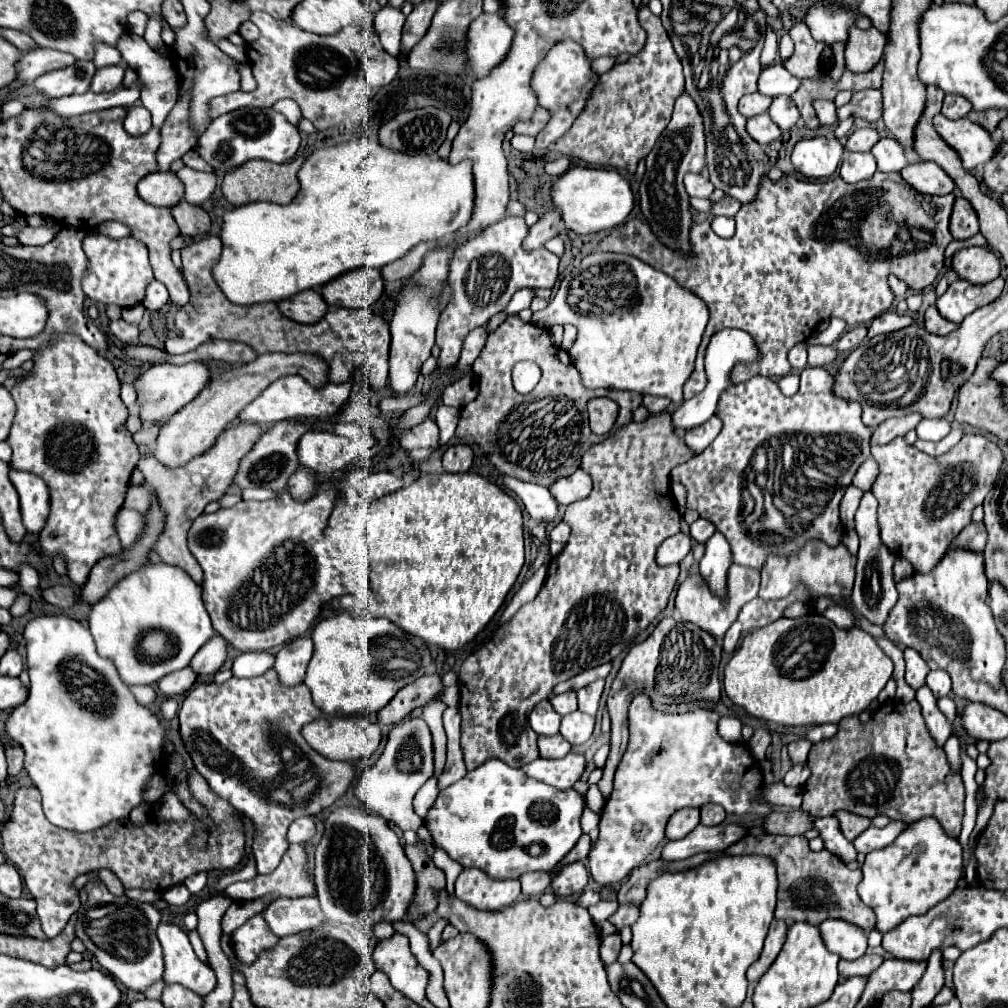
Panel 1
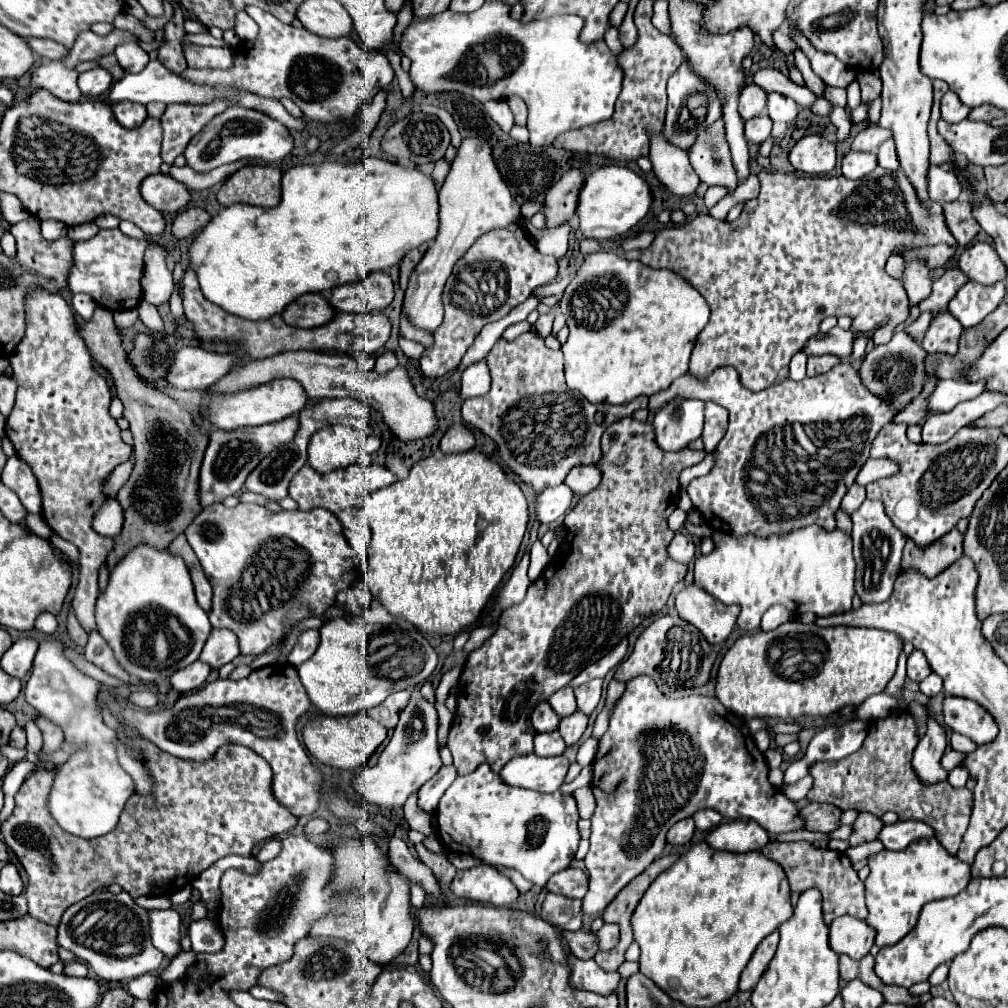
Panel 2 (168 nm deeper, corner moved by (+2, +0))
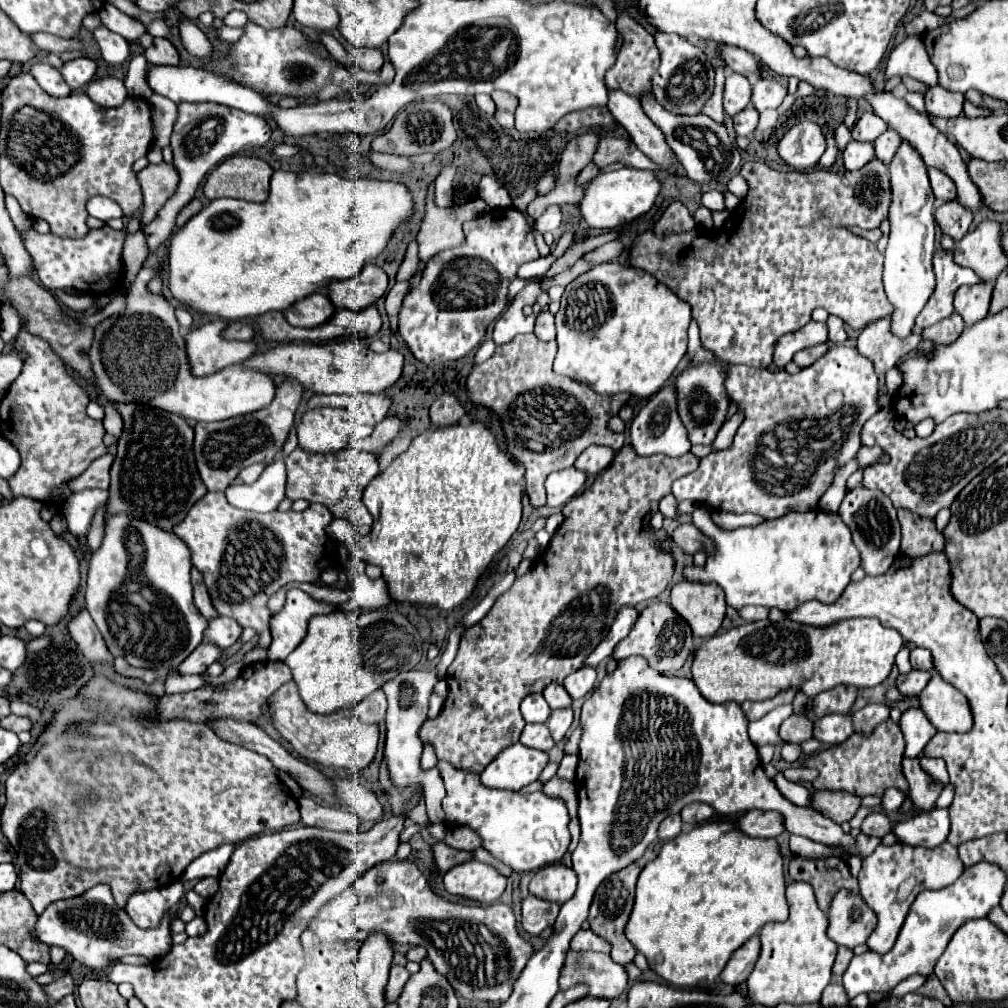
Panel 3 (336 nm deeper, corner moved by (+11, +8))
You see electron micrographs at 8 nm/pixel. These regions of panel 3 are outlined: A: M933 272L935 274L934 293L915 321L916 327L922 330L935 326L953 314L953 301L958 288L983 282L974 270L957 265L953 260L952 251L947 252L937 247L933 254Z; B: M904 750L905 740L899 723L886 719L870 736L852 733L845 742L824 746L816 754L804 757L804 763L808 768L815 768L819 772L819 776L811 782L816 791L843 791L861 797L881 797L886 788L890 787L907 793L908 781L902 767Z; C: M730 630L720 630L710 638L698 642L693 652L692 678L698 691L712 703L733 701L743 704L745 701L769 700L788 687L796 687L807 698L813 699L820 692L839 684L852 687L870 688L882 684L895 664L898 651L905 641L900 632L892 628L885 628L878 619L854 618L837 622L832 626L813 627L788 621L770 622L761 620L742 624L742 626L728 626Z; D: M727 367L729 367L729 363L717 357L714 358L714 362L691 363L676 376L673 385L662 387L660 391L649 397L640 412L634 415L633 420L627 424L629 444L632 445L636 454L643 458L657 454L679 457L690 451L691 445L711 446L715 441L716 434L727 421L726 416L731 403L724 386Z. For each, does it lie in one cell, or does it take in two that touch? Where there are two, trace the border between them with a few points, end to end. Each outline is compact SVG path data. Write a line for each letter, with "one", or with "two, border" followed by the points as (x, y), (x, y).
A: one
B: one
C: one
D: two, border (673, 385), (676, 392), (676, 410), (679, 420), (691, 444)

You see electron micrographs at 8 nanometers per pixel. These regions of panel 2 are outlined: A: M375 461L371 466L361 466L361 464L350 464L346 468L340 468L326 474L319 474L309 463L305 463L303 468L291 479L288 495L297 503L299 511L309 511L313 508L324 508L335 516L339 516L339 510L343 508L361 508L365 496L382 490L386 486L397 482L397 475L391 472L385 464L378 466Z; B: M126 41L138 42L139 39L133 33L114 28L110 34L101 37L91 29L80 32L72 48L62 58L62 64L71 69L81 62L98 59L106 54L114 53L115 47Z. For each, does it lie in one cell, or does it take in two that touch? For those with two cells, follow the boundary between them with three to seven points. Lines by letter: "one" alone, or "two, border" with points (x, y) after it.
A: one
B: one

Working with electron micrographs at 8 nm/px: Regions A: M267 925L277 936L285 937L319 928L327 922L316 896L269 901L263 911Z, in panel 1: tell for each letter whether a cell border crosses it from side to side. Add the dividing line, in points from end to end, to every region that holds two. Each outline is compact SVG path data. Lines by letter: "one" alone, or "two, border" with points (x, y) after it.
A: one

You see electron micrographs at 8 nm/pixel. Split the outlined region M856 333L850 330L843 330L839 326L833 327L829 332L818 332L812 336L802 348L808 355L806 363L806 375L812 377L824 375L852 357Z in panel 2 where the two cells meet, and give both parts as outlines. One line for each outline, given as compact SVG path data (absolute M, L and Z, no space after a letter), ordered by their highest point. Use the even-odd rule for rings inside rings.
M836 325L829 332L819 331L802 349L807 355L831 354L838 356L842 361L847 361L852 357L855 338L856 333L853 333L852 329L843 330Z
M831 354L822 355L808 355L808 360L806 363L806 375L812 377L817 375L824 375L825 372L831 370L840 364L842 360L838 356L833 356Z

